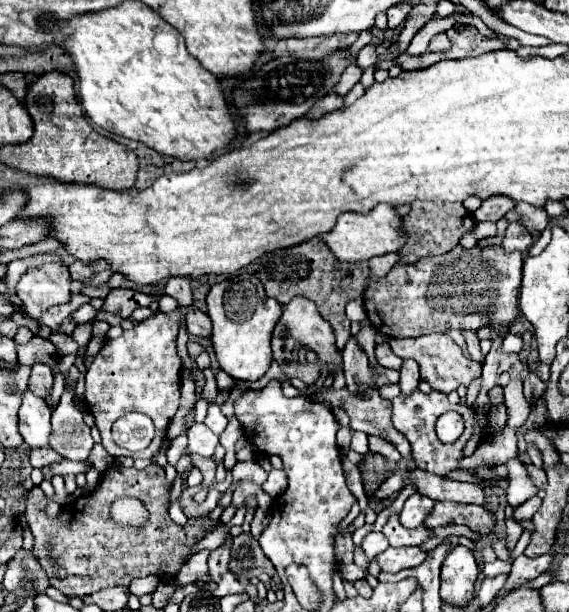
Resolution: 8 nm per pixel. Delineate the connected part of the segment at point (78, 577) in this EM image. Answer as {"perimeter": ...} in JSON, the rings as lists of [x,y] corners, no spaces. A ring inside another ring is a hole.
{"perimeter":[[[149,464],[145,470],[137,468],[109,468],[103,474],[101,484],[75,500],[71,520],[49,518],[45,514],[47,498],[39,486],[33,486],[25,496],[25,518],[33,532],[35,556],[39,556],[41,566],[47,570],[51,578],[51,586],[61,590],[65,596],[89,596],[107,586],[129,586],[135,576],[165,576],[173,578],[181,564],[187,560],[191,546],[207,534],[213,526],[207,522],[207,516],[197,518],[195,524],[187,524],[185,528],[171,522],[167,514],[169,490],[165,484],[165,472],[157,464]],[[119,496],[135,496],[149,510],[149,520],[141,528],[117,526],[109,520],[109,506]],[[55,564],[65,568],[67,578],[55,576]]]}

